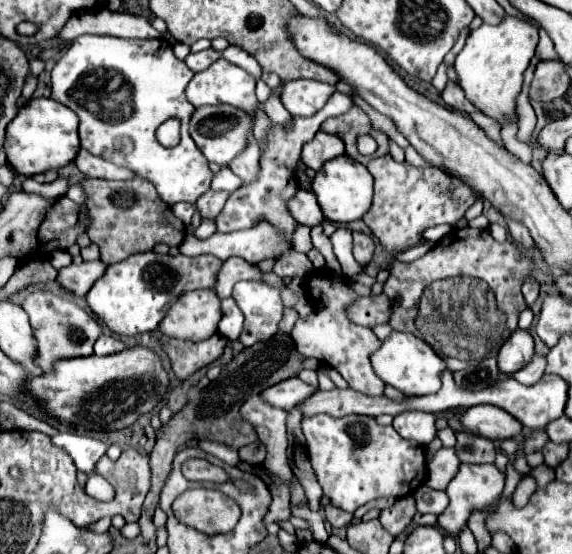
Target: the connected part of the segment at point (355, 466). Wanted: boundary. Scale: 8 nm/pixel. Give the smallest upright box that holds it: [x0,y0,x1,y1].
[301,414,427,512]

